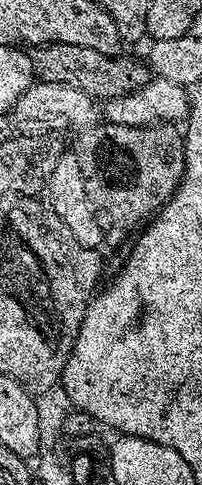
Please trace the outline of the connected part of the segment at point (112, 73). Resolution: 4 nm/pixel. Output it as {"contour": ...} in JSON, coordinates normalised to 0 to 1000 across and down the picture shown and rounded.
{"contour":[[[203,91],[153,101],[149,113],[183,167],[366,177],[366,186],[406,186],[406,194],[455,200],[475,210],[559,206],[644,194],[728,173],[743,163],[738,134],[708,122],[668,124],[629,111],[584,115],[485,111],[485,103],[446,103],[446,95]]]}

